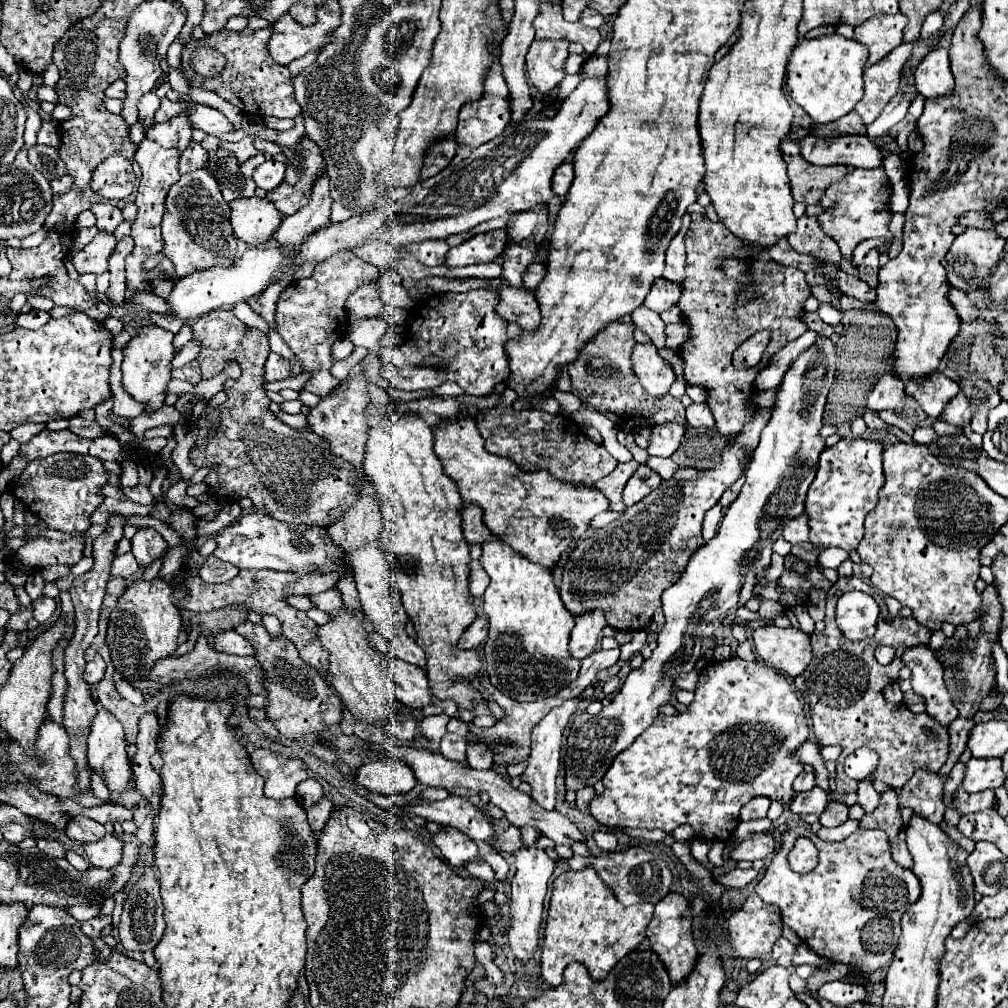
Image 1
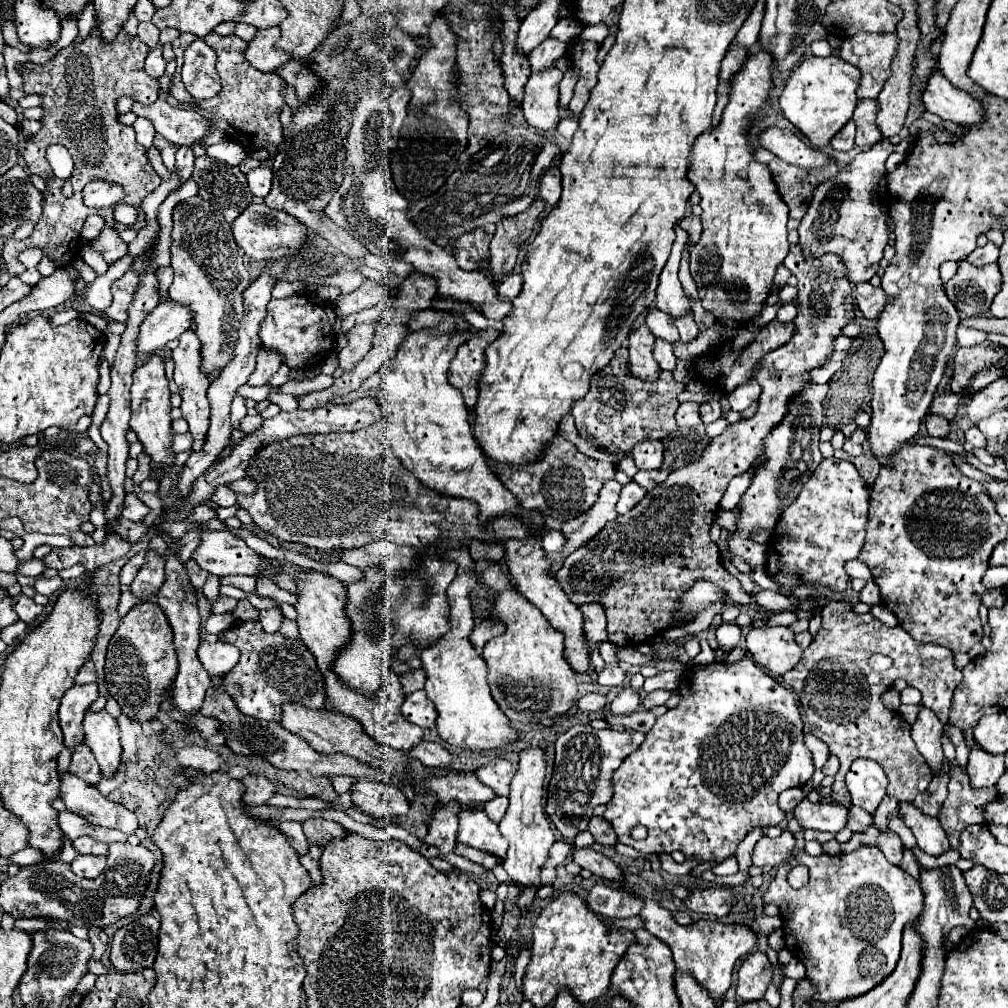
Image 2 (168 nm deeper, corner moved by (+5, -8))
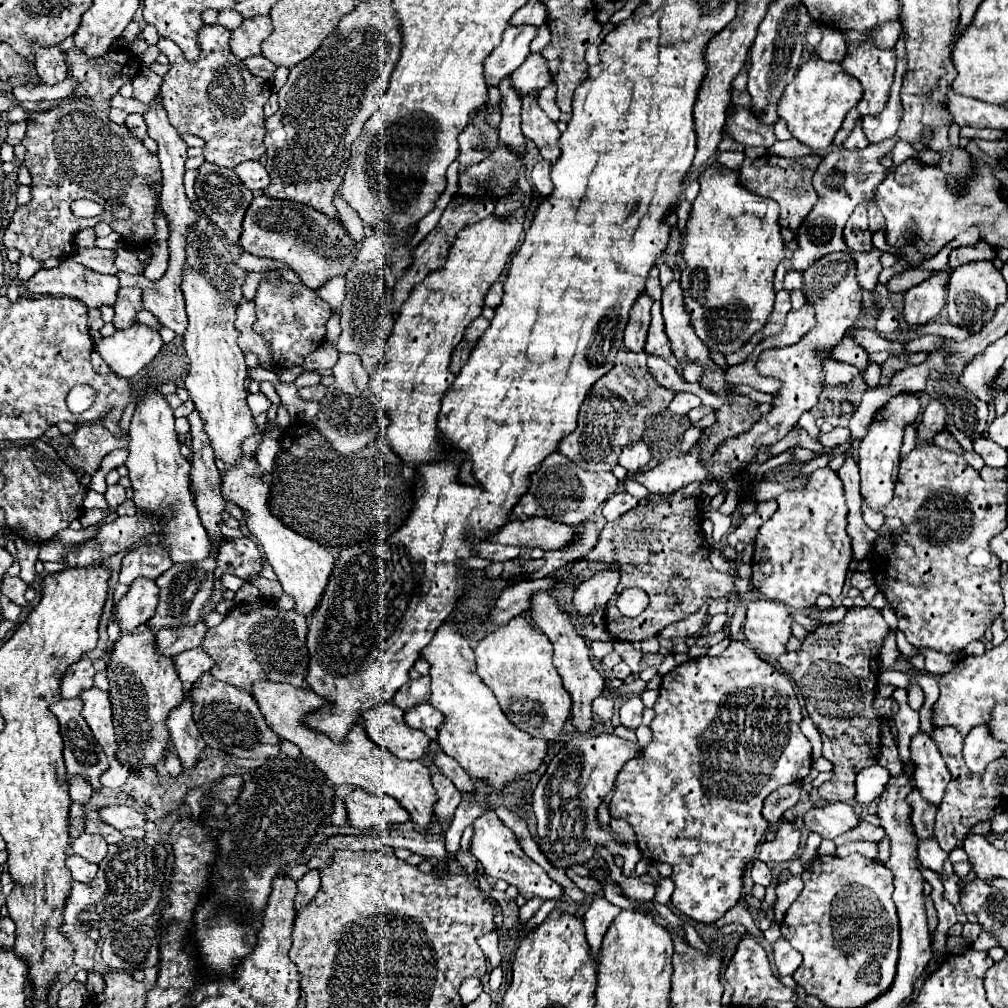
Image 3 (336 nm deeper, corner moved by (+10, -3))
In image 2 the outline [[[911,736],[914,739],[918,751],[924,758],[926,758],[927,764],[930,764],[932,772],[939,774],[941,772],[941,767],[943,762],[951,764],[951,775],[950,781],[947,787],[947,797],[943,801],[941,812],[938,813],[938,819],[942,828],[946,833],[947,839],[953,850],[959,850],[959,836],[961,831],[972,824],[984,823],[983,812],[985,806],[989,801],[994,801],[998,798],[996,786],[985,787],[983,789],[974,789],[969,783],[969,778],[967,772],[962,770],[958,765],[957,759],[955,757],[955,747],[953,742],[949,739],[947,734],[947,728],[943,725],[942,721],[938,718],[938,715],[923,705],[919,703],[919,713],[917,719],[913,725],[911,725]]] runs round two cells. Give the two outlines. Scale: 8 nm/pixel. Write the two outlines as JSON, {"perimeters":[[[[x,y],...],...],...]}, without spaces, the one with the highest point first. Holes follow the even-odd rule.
{"perimeters":[[[[919,703],[919,713],[913,725],[911,725],[911,736],[914,739],[918,751],[927,764],[930,764],[932,772],[939,774],[945,755],[942,749],[942,739],[945,725],[938,718],[938,715]]],[[[947,728],[944,729],[943,733],[942,749],[945,755],[945,760],[947,763],[951,764],[951,775],[947,787],[947,797],[945,801],[943,801],[941,812],[938,813],[937,817],[940,820],[940,824],[942,824],[942,828],[944,828],[950,846],[953,850],[959,850],[959,836],[961,831],[968,827],[968,825],[985,822],[983,816],[985,806],[989,801],[997,799],[998,793],[996,786],[974,789],[973,786],[970,785],[967,772],[962,770],[958,765],[955,757],[955,747],[953,742],[949,739]]]]}

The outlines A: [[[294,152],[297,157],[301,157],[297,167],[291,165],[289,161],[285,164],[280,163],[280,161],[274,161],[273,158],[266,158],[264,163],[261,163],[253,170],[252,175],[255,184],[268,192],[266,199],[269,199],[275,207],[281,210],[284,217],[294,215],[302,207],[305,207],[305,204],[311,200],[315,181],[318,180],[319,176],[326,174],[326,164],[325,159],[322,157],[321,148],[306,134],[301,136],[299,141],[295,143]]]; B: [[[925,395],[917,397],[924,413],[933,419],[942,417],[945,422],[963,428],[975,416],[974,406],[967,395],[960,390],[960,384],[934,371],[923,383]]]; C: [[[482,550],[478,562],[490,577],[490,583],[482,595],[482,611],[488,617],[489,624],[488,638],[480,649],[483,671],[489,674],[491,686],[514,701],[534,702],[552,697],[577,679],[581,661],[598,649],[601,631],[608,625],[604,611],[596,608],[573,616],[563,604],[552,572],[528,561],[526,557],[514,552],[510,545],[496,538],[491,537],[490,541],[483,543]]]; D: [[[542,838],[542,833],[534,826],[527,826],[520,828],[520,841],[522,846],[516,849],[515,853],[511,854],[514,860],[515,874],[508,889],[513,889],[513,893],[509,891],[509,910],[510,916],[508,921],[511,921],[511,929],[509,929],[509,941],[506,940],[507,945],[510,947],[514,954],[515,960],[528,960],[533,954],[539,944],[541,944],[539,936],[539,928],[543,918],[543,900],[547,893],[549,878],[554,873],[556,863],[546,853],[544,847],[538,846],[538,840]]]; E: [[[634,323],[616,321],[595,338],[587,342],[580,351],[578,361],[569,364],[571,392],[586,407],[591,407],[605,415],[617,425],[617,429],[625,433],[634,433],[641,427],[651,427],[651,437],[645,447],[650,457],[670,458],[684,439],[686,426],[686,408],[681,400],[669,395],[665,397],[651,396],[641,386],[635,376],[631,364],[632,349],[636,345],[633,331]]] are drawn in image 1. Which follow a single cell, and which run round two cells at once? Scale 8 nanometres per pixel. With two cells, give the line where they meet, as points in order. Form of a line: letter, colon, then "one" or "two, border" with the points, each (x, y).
A: two, border (286, 164), (280, 182), (267, 191)
B: two, border (959, 389), (956, 395), (944, 407), (942, 416)
C: two, border (574, 616), (567, 650), (580, 661)
D: one
E: two, border (685, 426), (678, 422), (667, 421), (654, 424), (651, 427)

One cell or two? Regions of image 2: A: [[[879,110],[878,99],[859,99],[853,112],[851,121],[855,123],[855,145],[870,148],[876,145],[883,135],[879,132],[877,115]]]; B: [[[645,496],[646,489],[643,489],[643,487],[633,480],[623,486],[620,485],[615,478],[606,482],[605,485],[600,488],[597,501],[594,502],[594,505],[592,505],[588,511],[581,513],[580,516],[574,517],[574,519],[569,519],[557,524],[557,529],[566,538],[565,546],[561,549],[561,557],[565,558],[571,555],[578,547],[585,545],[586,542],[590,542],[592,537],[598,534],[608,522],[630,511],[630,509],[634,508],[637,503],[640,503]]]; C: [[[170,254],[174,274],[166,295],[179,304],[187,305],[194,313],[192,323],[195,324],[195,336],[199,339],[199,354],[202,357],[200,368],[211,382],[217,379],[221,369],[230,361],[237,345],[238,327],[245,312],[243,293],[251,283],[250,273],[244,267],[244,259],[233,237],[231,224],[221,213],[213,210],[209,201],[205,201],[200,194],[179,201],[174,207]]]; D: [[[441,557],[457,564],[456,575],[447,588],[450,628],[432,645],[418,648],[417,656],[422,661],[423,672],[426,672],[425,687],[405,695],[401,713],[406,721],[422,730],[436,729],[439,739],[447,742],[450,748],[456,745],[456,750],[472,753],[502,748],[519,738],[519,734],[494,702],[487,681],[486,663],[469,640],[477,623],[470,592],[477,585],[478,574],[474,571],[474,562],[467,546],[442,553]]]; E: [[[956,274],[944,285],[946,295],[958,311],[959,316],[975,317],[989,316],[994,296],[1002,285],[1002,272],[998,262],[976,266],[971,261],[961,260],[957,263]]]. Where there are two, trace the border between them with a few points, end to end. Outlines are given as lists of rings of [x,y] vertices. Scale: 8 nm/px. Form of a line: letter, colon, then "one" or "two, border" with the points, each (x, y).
A: one
B: two, border (623, 486), (619, 490), (615, 502), (615, 510), (619, 514)
C: one
D: two, border (423, 690), (427, 698), (434, 705), (437, 714), (435, 728)
E: one

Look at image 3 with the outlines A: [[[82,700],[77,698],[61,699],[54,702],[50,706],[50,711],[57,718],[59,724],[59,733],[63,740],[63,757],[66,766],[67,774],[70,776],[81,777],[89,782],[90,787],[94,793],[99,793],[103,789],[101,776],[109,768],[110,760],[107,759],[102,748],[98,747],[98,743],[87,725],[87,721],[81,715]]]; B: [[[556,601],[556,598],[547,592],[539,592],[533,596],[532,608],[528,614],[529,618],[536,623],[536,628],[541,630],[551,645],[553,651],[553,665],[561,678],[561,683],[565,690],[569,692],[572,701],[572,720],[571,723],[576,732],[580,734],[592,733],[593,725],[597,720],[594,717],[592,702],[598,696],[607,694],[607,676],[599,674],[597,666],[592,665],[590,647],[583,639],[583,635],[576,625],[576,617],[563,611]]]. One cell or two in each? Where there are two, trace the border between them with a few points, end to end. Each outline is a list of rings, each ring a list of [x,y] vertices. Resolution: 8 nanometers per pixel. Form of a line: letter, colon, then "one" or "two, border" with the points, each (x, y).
A: one
B: one

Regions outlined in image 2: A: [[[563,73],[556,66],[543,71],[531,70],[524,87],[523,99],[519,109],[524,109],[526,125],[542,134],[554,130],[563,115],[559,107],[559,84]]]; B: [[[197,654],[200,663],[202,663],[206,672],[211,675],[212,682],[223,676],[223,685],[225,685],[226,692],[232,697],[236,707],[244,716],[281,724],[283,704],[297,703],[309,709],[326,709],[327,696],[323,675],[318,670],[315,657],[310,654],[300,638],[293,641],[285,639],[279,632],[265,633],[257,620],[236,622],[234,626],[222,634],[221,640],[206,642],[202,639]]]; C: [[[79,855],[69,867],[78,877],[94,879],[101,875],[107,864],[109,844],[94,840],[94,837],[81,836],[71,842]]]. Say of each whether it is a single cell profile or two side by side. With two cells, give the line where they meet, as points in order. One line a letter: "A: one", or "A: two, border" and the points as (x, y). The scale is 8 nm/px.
A: one
B: two, border (220, 640), (232, 644), (239, 652), (239, 659), (236, 664), (223, 676)
C: two, border (79, 854), (93, 855), (106, 856)

